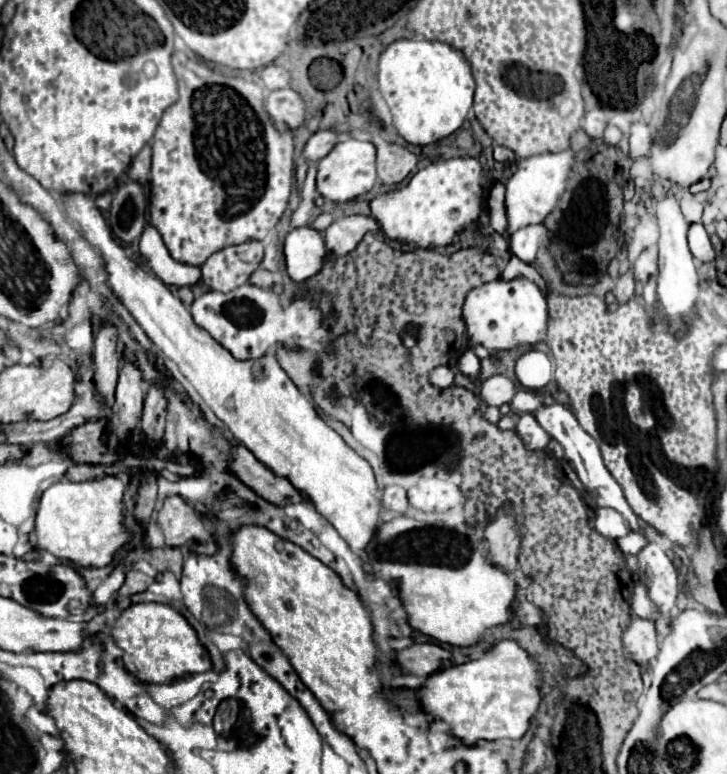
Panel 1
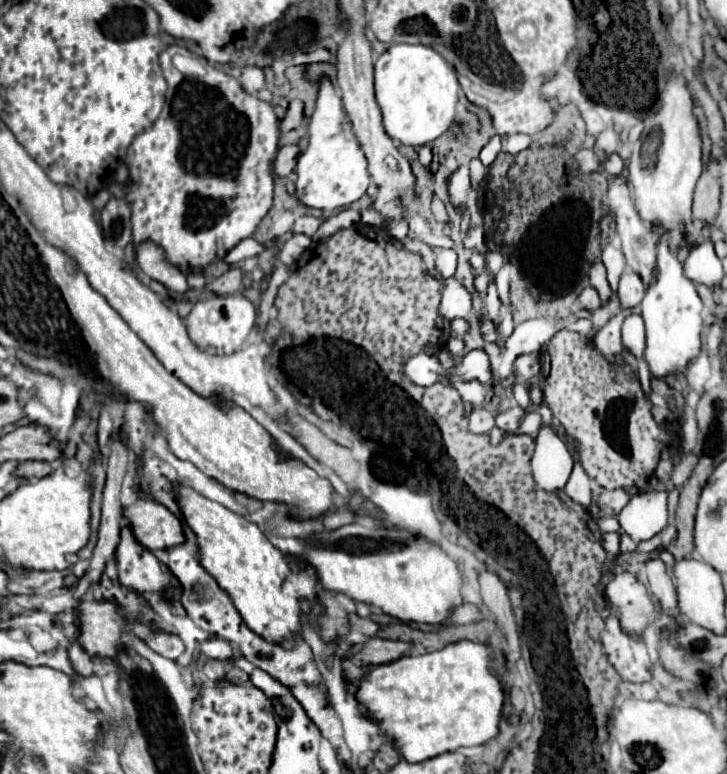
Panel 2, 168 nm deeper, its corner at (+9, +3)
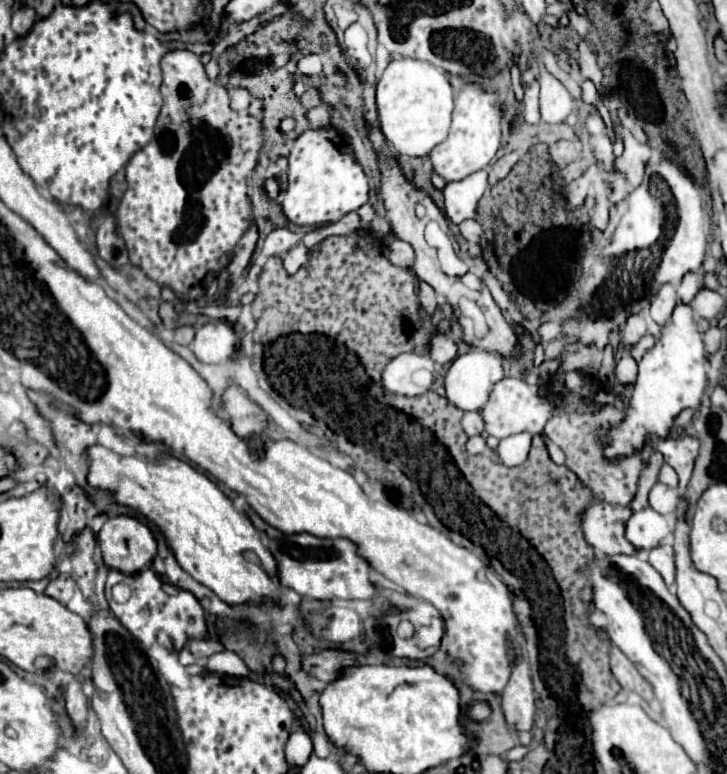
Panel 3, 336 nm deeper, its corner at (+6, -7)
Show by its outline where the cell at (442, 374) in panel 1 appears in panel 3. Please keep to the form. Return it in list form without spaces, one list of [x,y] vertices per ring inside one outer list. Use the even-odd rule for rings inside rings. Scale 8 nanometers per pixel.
[[[399,354],[383,370],[383,388],[403,396],[419,396],[433,388],[437,366],[429,354]]]

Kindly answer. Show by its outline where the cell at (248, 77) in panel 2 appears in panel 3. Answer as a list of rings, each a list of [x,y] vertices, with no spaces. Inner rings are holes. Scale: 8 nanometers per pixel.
[[[233,88],[231,90],[231,106],[235,110],[247,110],[251,100],[253,100],[253,96],[245,88]]]

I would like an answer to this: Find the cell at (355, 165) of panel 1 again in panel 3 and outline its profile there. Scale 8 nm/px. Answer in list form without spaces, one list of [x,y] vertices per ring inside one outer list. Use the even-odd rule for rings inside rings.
[[[309,128],[297,138],[289,154],[289,176],[287,190],[283,194],[281,206],[289,222],[315,226],[341,220],[345,214],[359,210],[369,200],[369,176],[363,166],[355,160],[353,152],[343,152],[333,140],[325,136],[327,130]]]

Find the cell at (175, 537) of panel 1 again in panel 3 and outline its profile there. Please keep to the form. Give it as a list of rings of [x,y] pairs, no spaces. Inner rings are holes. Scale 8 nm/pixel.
[[[127,514],[109,518],[103,524],[103,528],[99,530],[97,542],[101,548],[103,562],[125,574],[137,574],[143,566],[149,566],[153,562],[153,558],[157,556],[157,538],[155,538],[153,530],[147,524],[143,524],[141,520],[127,516]]]

